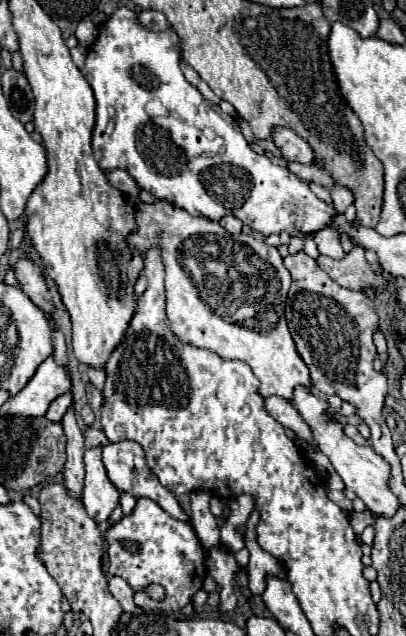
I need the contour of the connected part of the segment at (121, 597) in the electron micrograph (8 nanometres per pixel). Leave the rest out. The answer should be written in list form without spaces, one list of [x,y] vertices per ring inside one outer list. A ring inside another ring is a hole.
[[[119,576],[109,578],[109,590],[113,592],[114,598],[119,600],[119,604],[121,604],[121,608],[123,608],[125,612],[129,612],[129,614],[133,614],[133,612],[135,612],[133,590],[129,588],[129,584],[127,584],[123,578],[119,578]]]

